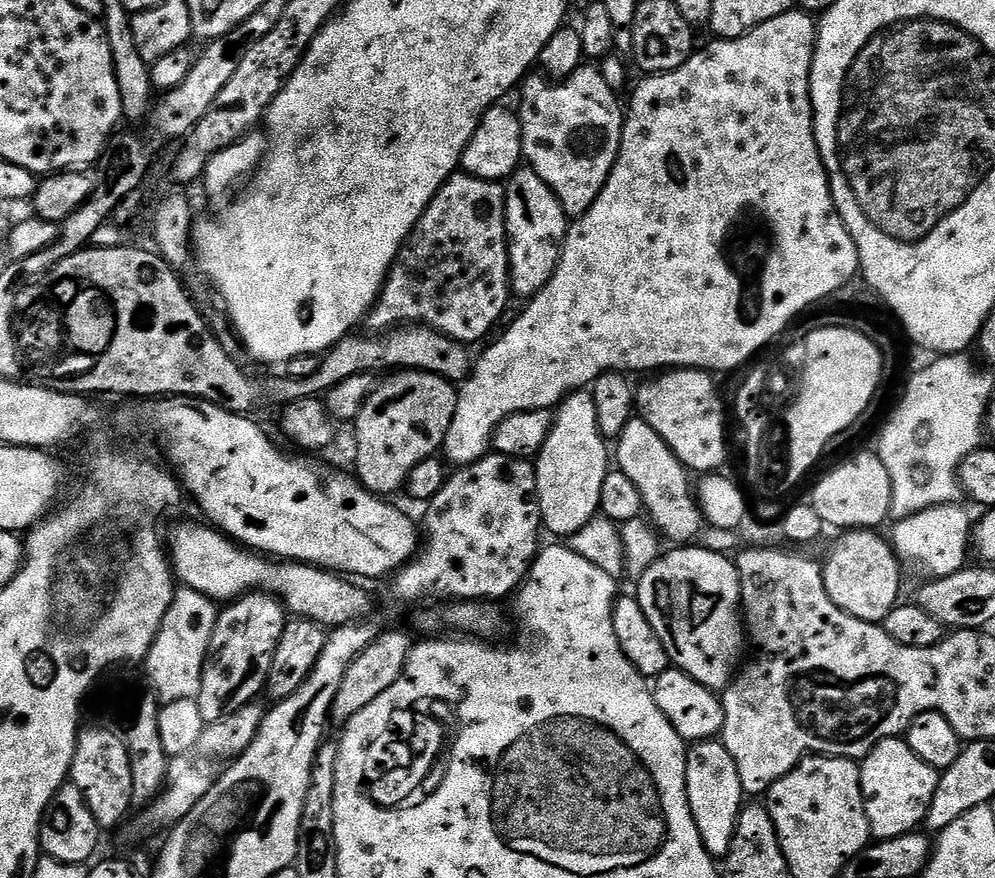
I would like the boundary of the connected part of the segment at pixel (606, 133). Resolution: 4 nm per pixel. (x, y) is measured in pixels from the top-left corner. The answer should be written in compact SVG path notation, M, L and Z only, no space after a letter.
M582 66L573 76L559 83L549 82L543 75L532 74L523 81L519 89L518 115L524 143L523 159L527 167L533 168L538 178L542 178L542 182L546 182L546 186L554 190L569 218L583 216L598 198L616 165L620 153L620 138L624 135L625 113L616 97L619 96L617 89L606 86L606 78L602 78L600 71L595 67L588 67L592 66Z

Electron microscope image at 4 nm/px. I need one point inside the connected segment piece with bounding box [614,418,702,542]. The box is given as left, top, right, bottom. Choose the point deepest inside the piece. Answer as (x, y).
(669, 502)

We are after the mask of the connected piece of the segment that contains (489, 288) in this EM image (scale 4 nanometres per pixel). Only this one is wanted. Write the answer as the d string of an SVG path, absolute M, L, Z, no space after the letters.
M453 174L453 176L441 186L436 197L430 202L430 206L422 214L422 218L416 223L411 236L408 237L400 253L396 255L396 262L388 270L388 278L380 290L380 295L371 312L367 313L366 324L376 334L383 334L397 326L427 326L449 336L451 340L465 346L472 346L475 340L480 340L500 319L508 308L508 296L510 297L510 277L508 274L508 241L504 230L504 194L506 188L503 183L494 180L479 180L467 174Z

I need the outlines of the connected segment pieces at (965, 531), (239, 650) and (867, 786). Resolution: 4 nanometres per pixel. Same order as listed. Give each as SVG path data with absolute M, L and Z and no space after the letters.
M957 503L943 504L937 508L927 508L918 514L914 514L905 520L897 520L891 526L892 536L890 535L890 543L901 557L909 556L912 560L920 560L920 564L924 568L929 568L933 572L932 576L939 578L950 576L965 567L964 551L970 548L970 537L974 532L973 517L968 517L968 512L964 508L960 508Z
M245 594L225 608L228 609L225 612L223 609L217 615L216 627L212 629L212 642L208 646L208 657L204 662L204 671L200 673L198 699L202 718L206 722L220 722L239 713L245 704L251 704L257 699L255 696L260 691L265 691L272 653L280 641L286 623L285 605L272 594Z
M907 739L883 740L881 744L873 746L860 764L860 785L871 835L876 840L889 840L904 836L908 832L917 831L925 823L928 807L934 798L934 790L939 781L940 772L926 762L922 762L922 758L918 758L918 754L914 754L914 750L910 750Z

